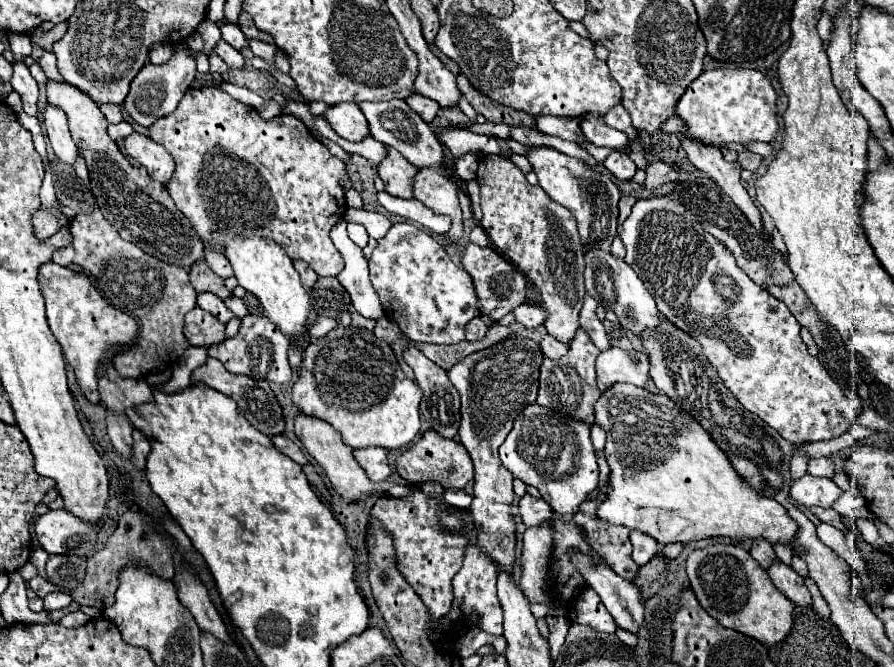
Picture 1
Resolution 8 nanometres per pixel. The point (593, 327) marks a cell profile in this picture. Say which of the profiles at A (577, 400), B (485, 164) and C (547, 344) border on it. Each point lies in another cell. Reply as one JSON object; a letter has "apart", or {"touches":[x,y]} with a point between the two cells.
{"A":{"touches":[590,338]},"B":{"touches":[580,309]},"C":"apart"}

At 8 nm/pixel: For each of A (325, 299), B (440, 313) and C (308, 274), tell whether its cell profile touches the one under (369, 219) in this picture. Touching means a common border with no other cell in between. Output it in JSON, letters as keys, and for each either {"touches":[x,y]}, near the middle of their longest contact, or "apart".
{"A":"apart","B":{"touches":[385,234]},"C":"apart"}

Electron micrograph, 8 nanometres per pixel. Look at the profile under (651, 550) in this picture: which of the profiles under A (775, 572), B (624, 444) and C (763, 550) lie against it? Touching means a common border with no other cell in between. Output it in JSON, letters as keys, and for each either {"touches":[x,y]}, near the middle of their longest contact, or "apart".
{"A":"apart","B":{"touches":[648,536]},"C":"apart"}

